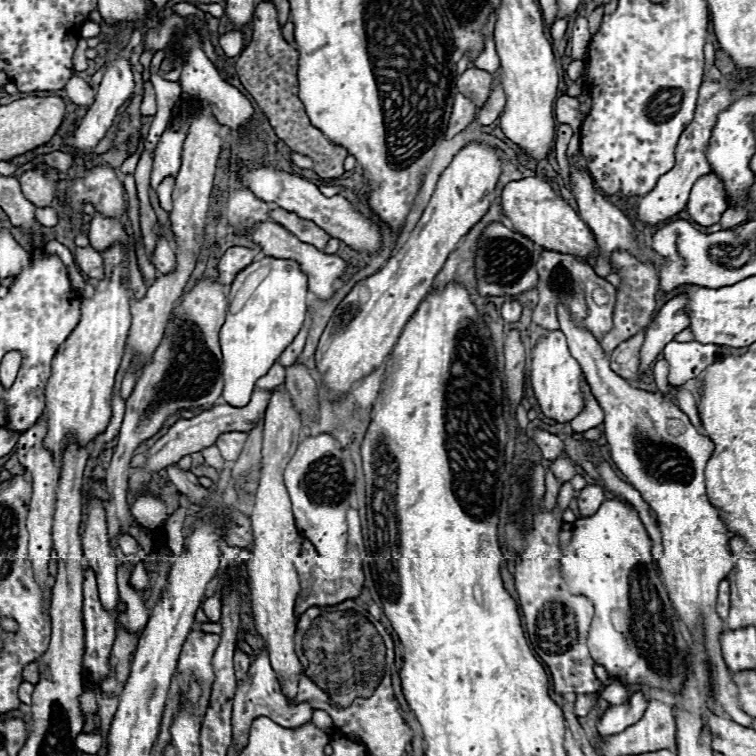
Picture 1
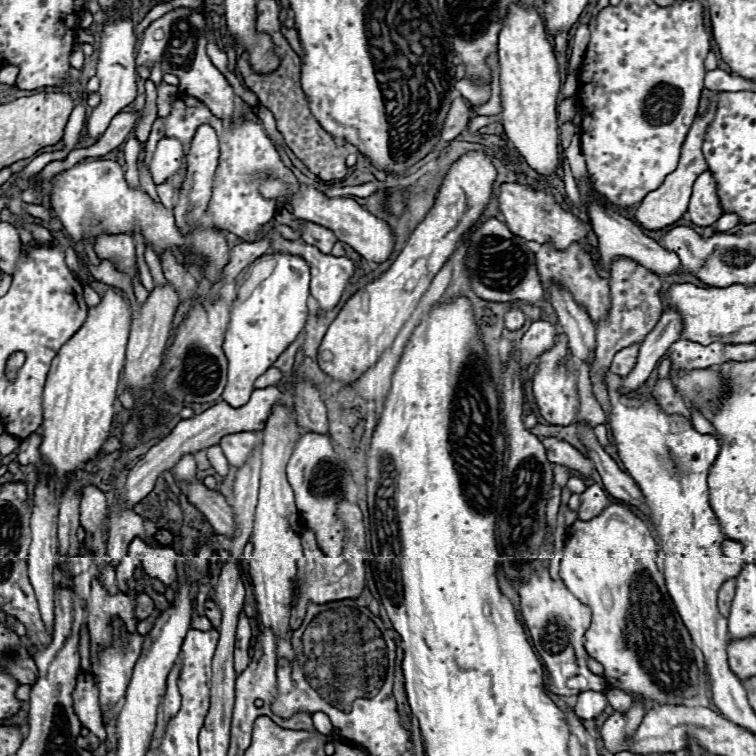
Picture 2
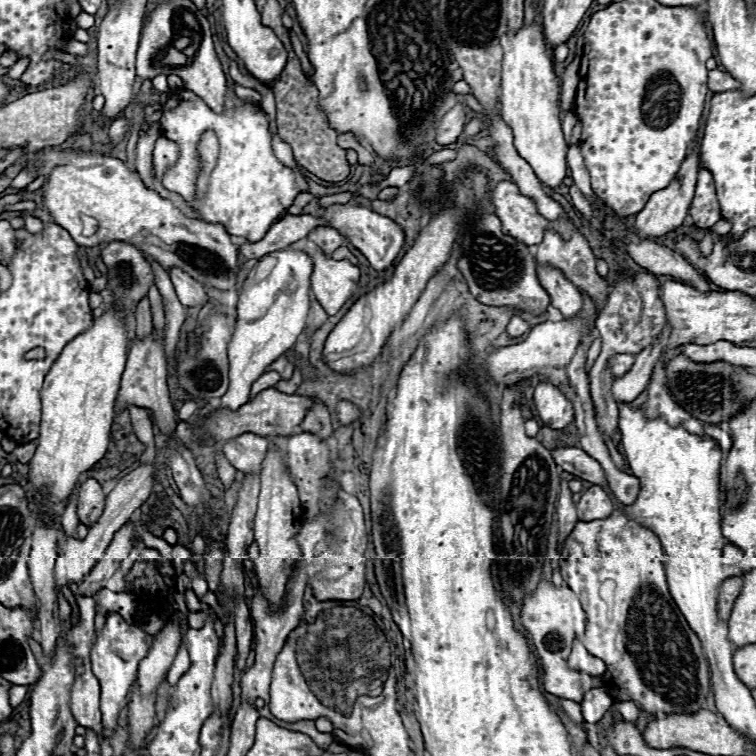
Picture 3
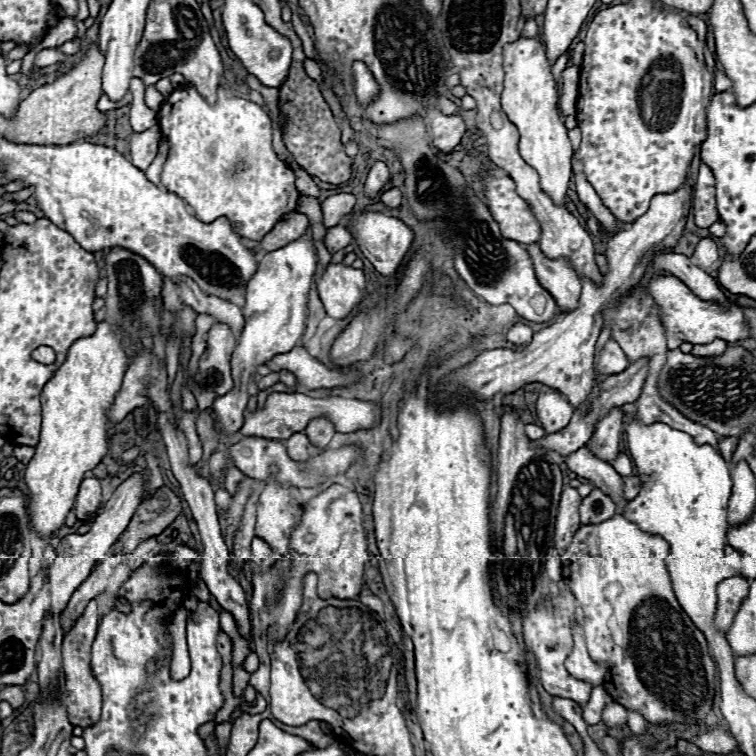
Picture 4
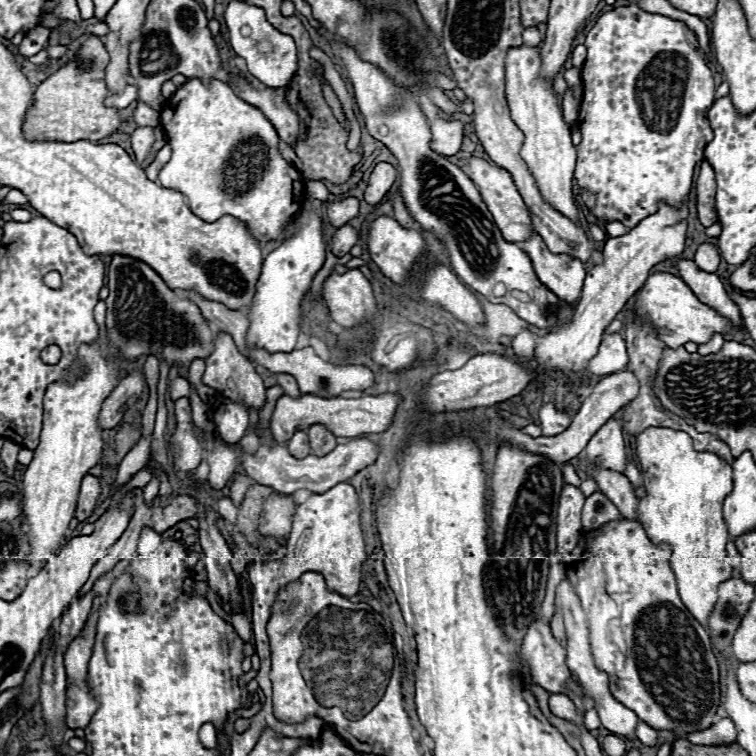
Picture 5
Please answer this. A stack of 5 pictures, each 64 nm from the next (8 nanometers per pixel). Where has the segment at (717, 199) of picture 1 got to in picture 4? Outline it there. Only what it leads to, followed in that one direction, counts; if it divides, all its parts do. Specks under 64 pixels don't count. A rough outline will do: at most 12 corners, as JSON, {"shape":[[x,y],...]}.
{"shape":[[702,164],[694,186],[694,220],[710,228],[720,220],[712,170]]}

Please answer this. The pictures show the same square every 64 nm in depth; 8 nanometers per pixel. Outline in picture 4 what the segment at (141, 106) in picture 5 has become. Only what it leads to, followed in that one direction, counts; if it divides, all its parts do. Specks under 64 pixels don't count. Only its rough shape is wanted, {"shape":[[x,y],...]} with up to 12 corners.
{"shape":[[130,82],[130,124],[134,134],[156,124],[156,112],[144,104],[144,82]]}

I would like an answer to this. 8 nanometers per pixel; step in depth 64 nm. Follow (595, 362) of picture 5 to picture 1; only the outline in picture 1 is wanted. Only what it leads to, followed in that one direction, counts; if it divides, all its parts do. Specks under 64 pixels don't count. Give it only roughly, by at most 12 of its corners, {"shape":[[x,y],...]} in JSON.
{"shape":[[644,332],[622,342],[612,354],[612,370],[640,382],[640,348]]}

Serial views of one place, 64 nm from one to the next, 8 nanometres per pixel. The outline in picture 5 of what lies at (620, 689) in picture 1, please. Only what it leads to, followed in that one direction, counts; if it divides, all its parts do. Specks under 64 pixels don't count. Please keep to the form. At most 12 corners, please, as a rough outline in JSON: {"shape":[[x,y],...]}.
{"shape":[[638,720],[636,736],[644,746],[654,746],[656,730]]}

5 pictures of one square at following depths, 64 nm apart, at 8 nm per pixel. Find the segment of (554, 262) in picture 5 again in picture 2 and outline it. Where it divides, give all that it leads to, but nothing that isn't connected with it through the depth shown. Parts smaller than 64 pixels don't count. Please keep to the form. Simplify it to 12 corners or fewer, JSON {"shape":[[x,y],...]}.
{"shape":[[562,286],[552,288],[572,356],[594,364],[596,330]]}

